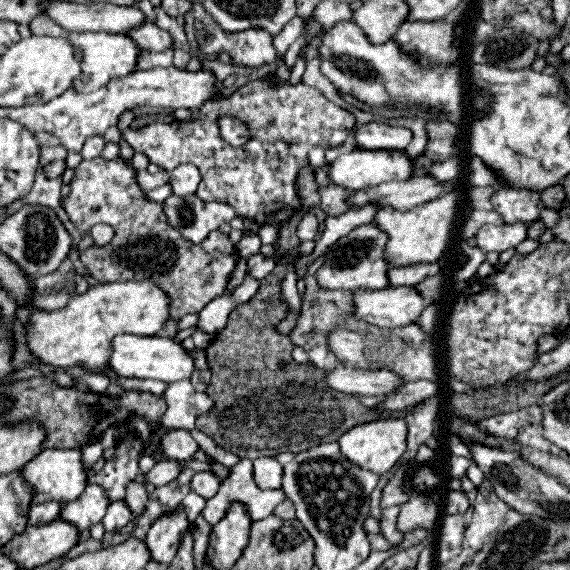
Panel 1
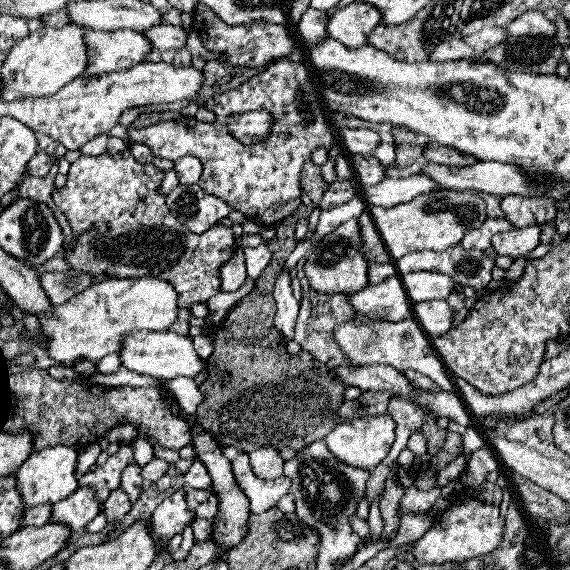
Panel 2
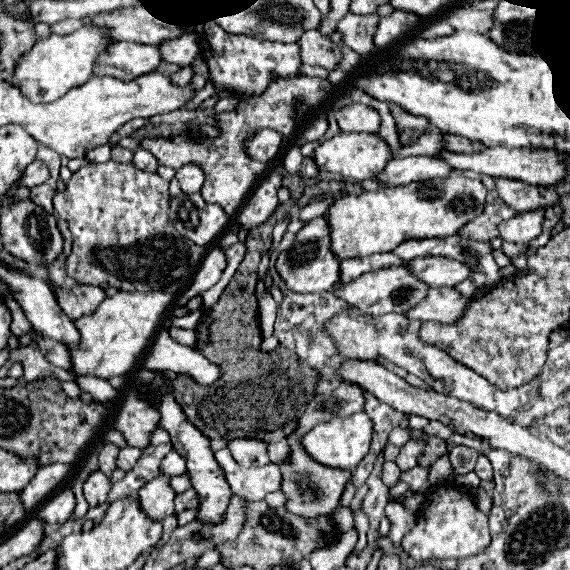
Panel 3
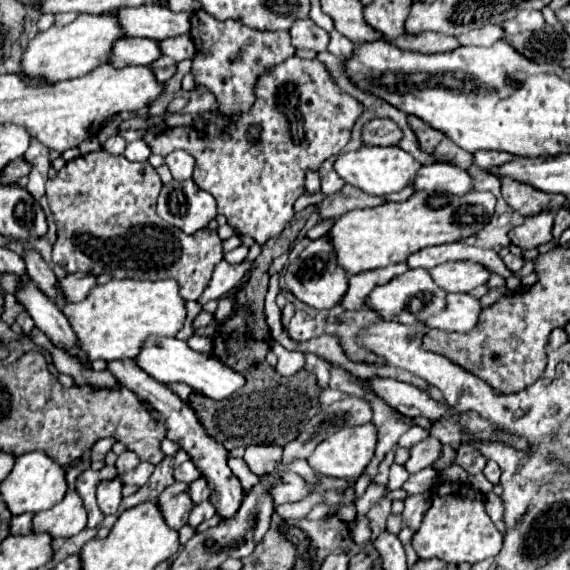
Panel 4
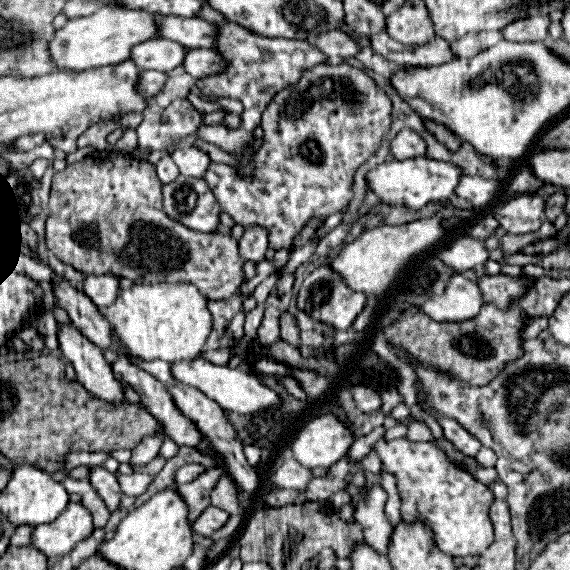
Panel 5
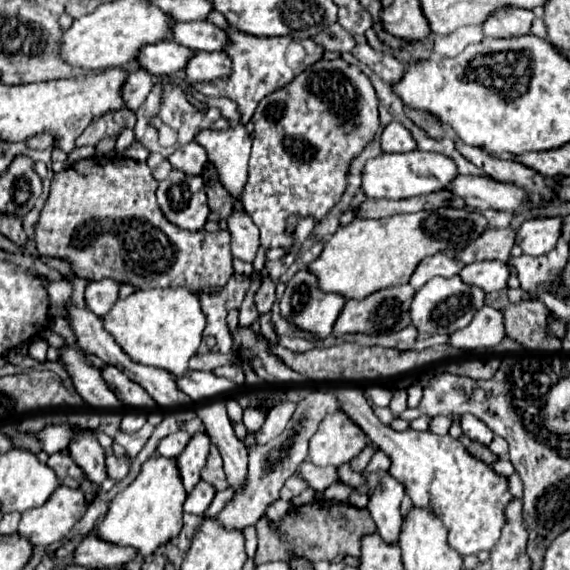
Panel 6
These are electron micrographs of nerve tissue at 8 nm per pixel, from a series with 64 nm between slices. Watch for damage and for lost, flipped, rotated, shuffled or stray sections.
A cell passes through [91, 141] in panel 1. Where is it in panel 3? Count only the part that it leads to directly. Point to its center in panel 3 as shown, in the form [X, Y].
[103, 154]

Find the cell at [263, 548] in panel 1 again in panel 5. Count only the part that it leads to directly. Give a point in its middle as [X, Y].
[285, 537]

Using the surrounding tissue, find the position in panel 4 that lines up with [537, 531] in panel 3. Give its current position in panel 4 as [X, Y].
[542, 535]

